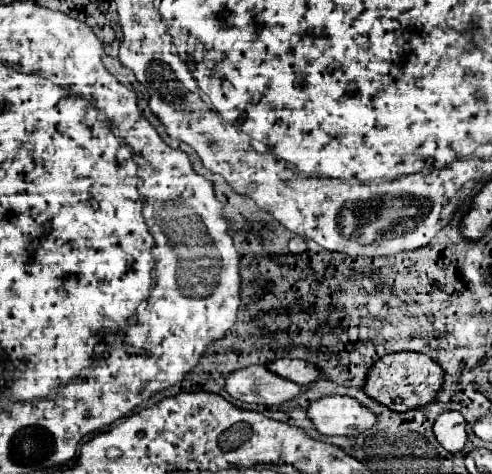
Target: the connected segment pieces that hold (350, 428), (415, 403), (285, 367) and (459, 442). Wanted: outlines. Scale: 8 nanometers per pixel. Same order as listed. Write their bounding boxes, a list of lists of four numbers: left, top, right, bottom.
[[309,396,377,436],[365,352,445,412],[269,358,321,386],[433,412,467,454]]

